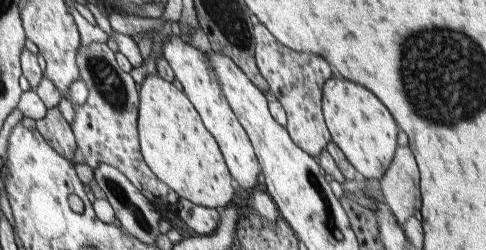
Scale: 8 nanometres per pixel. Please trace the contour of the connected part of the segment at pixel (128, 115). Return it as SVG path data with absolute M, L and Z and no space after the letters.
M91 43L89 46L80 47L77 54L77 64L81 71L80 80L88 86L88 99L81 105L74 107L75 119L70 124L75 133L77 147L84 153L86 165L92 170L99 164L105 163L121 171L134 185L153 203L159 210L168 211L175 209L180 197L169 185L160 181L159 177L144 161L141 145L138 145L138 132L136 131L136 117L139 117L138 89L134 85L134 79L126 73L117 62L115 53L106 43Z

